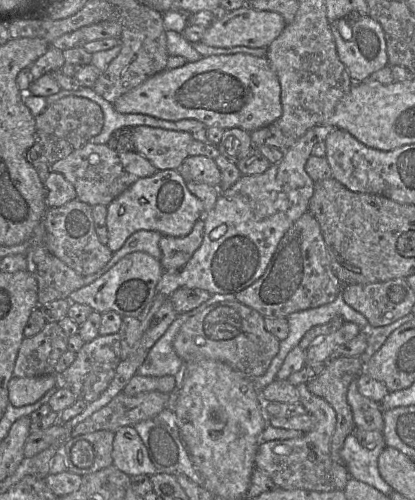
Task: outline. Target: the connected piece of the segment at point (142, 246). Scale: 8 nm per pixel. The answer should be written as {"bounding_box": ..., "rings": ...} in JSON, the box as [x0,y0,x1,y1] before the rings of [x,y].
{"bounding_box":[84,230,163,285],"rings":[[[139,230],[134,232],[127,238],[124,245],[113,253],[111,260],[101,270],[84,279],[85,285],[97,280],[111,269],[121,258],[133,252],[148,253],[160,261],[162,253],[159,242],[162,236],[163,235],[159,232],[151,230]]]}

